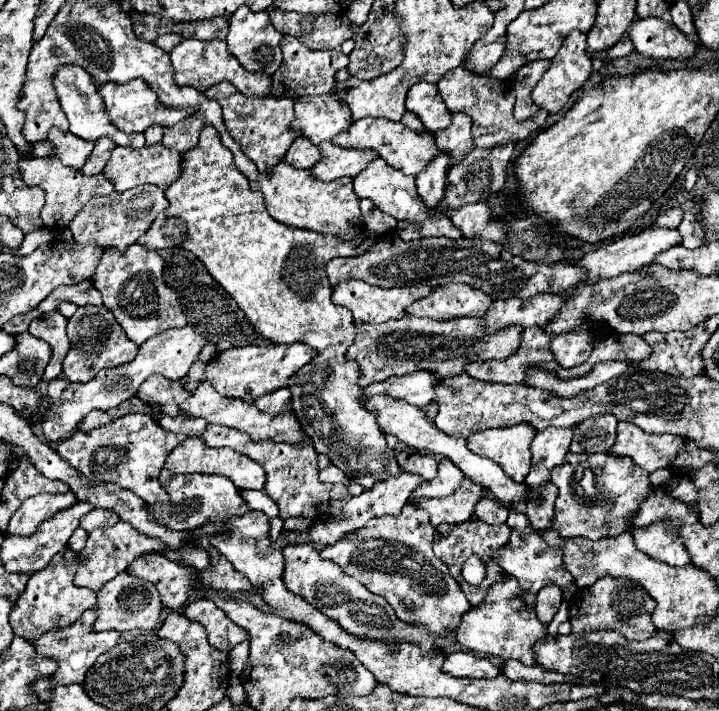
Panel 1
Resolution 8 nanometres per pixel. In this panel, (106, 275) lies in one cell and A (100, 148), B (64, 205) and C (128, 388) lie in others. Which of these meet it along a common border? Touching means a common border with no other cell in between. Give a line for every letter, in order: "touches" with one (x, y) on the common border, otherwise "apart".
A: apart
B: apart
C: touches (160, 333)

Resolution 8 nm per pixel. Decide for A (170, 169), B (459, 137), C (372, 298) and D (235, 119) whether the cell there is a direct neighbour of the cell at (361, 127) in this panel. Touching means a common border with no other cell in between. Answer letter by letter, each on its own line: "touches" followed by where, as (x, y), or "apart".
A: apart
B: touches (435, 142)
C: apart
D: apart

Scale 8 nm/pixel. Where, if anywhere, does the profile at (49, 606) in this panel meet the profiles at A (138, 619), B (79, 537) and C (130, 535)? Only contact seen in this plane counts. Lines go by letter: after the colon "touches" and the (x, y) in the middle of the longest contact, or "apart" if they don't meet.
A: touches (96, 599)
B: touches (72, 550)
C: touches (75, 574)

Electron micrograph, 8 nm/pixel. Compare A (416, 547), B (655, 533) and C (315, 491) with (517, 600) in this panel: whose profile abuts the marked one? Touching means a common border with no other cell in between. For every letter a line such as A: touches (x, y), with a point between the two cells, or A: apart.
A: touches (460, 624)
B: apart
C: apart

